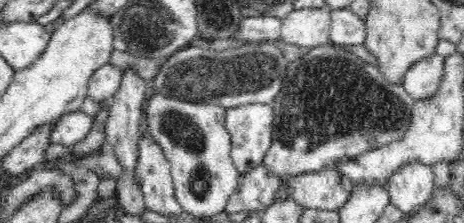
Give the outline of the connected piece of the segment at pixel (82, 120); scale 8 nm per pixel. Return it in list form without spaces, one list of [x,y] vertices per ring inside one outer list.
[[[80,109],[65,114],[56,121],[51,131],[51,143],[61,144],[67,148],[72,147],[87,137],[87,133],[91,131],[91,125],[93,125],[93,118]]]

